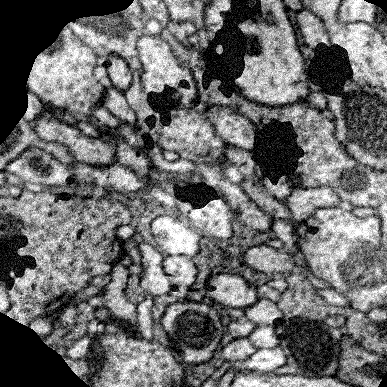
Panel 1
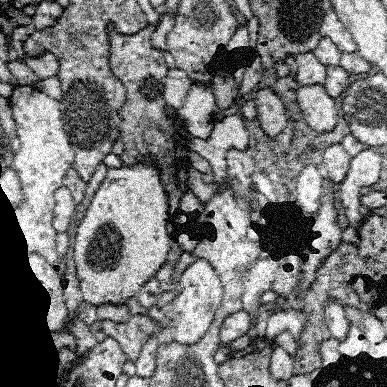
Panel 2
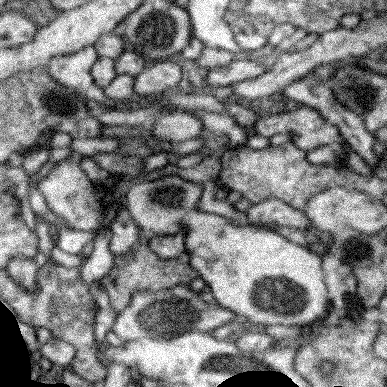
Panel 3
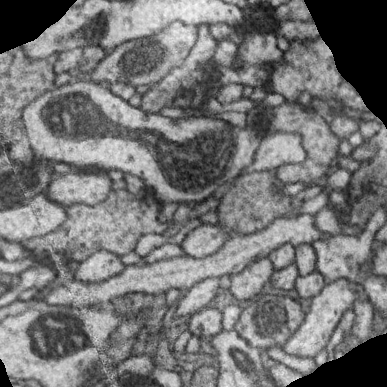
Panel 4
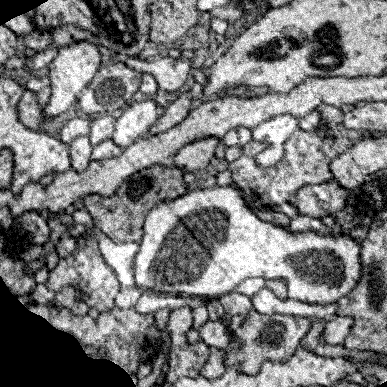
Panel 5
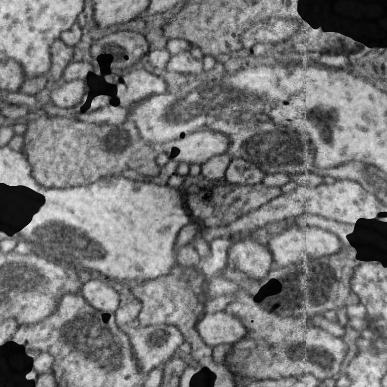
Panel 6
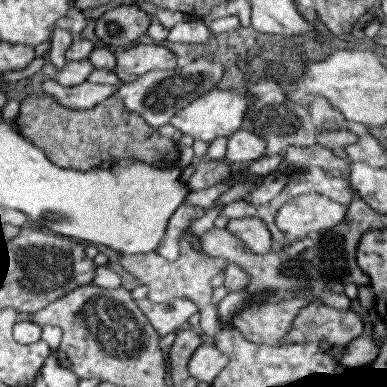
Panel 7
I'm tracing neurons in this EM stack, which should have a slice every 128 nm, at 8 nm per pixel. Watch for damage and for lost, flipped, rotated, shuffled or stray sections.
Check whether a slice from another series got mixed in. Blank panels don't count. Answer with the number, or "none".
none

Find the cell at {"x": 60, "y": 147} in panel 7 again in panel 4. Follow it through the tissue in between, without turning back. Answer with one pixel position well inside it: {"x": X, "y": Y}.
{"x": 251, "y": 200}

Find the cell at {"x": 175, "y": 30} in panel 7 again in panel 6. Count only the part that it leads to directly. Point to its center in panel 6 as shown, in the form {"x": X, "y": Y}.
{"x": 184, "y": 63}

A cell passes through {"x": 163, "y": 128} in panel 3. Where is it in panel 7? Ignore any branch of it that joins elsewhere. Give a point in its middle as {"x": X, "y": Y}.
{"x": 221, "y": 113}

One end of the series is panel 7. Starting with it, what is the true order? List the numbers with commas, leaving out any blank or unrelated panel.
7, 6, 5, 4, 3, 2, 1

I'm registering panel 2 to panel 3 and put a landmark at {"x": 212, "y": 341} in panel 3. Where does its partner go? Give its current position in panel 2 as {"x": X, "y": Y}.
{"x": 60, "y": 166}

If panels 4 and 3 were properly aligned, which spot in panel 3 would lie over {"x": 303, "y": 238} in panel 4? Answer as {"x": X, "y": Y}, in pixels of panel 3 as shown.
{"x": 93, "y": 92}

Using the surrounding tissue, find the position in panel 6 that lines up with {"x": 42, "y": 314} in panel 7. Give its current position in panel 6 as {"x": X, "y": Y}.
{"x": 32, "y": 335}

